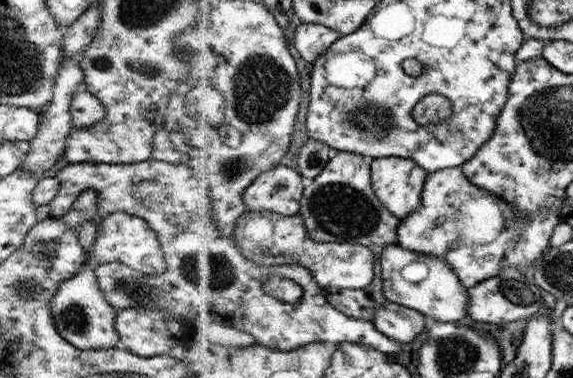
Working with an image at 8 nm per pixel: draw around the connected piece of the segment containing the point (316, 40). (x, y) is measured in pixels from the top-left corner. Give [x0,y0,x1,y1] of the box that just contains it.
[294,23,343,64]

